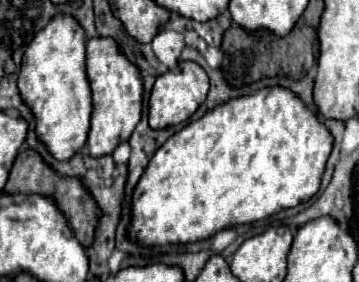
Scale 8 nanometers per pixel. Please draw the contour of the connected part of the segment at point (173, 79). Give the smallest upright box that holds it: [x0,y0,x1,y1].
[148,61,210,129]

